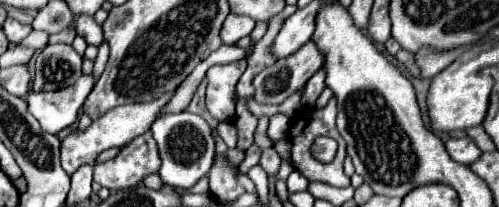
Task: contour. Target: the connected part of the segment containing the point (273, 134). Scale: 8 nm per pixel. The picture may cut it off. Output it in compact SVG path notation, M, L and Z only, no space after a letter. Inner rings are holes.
M283 114L274 115L269 119L267 133L274 144L288 136L290 125L291 120Z

